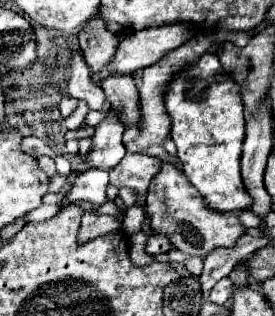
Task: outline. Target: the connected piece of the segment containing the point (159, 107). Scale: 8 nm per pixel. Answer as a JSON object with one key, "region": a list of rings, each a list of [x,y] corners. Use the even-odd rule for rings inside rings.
{"region":[[[213,33],[213,35],[197,35],[195,39],[189,39],[189,43],[177,47],[177,51],[169,51],[169,55],[165,55],[165,59],[157,61],[153,67],[145,67],[145,71],[141,71],[141,87],[139,87],[139,97],[141,97],[141,125],[139,127],[131,127],[125,129],[123,133],[123,143],[127,147],[127,151],[131,153],[141,153],[143,149],[147,149],[149,145],[161,145],[165,141],[165,137],[169,137],[169,129],[171,129],[171,119],[165,111],[163,105],[163,91],[165,85],[171,81],[171,77],[185,67],[185,63],[195,63],[199,55],[207,53],[207,51],[215,51],[219,43],[233,39],[235,33]]]}

